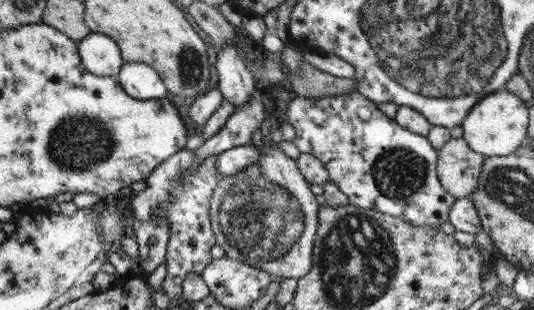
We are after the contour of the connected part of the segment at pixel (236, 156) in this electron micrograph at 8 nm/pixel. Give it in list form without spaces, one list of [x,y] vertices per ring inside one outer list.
[[[256,145],[234,146],[221,151],[215,155],[214,165],[218,173],[223,175],[234,175],[239,171],[245,171],[246,166],[254,164],[260,156],[264,156],[264,151]]]

